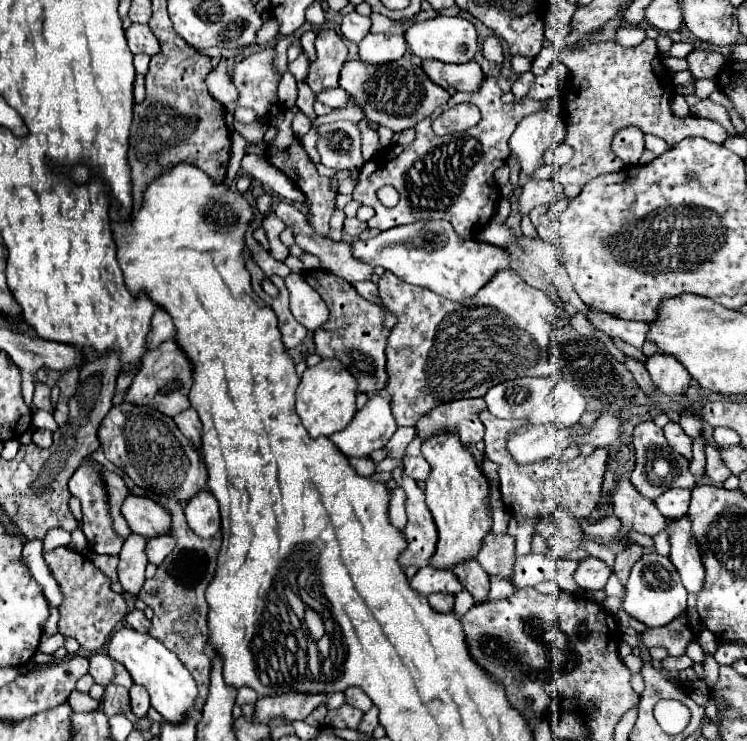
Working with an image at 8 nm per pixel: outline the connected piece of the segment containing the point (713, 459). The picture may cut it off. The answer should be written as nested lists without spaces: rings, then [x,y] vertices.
[[[707,446],[705,454],[707,454],[707,476],[709,476],[709,480],[715,484],[725,482],[731,476],[731,470],[725,466],[725,462],[721,462],[719,450],[713,446]]]

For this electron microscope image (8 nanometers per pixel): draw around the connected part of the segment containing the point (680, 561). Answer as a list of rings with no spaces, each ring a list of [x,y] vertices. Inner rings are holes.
[[[677,518],[669,530],[669,542],[671,542],[671,552],[669,560],[677,568],[683,586],[687,588],[689,594],[699,594],[701,586],[705,584],[705,570],[701,564],[699,548],[695,538],[691,536],[691,524],[689,518]]]

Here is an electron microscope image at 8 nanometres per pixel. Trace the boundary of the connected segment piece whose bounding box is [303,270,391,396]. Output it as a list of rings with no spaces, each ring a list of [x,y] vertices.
[[[311,270],[307,274],[303,272],[303,278],[309,282],[309,286],[313,286],[321,294],[321,298],[325,300],[331,312],[327,326],[323,324],[315,332],[317,354],[321,358],[337,358],[355,376],[359,384],[359,392],[369,396],[379,394],[389,380],[387,368],[385,368],[385,362],[387,362],[385,344],[391,330],[383,326],[385,308],[365,300],[363,296],[357,294],[353,286],[349,286],[349,282],[341,282],[341,278],[337,278],[335,274],[329,274],[327,270]]]

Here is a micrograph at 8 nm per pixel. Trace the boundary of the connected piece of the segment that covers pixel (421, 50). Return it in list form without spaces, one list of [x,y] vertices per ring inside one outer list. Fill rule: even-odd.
[[[435,16],[435,18],[429,18],[425,22],[413,24],[405,32],[405,40],[407,40],[407,46],[413,50],[415,56],[419,56],[419,58],[437,58],[441,62],[453,62],[453,64],[471,62],[475,58],[475,54],[481,50],[475,26],[469,20],[461,18],[461,16],[453,16],[453,18]]]

